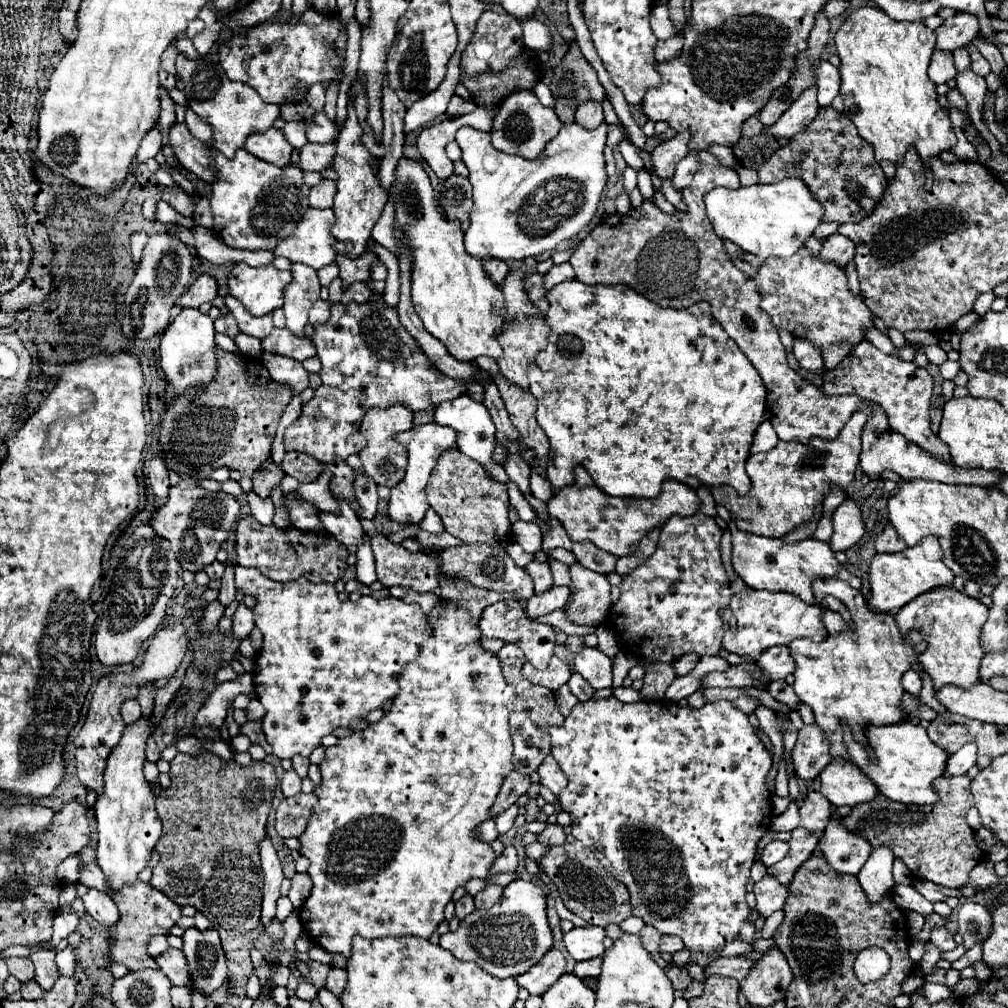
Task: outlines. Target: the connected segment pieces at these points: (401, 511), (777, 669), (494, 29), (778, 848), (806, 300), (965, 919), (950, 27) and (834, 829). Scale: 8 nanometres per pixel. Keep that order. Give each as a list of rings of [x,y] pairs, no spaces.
[[[414,425],[412,429],[400,433],[396,437],[404,447],[408,447],[408,469],[406,469],[406,477],[392,489],[390,501],[388,501],[388,513],[386,517],[392,523],[398,525],[408,525],[408,523],[420,523],[424,519],[424,513],[428,511],[428,501],[426,501],[426,483],[428,477],[436,465],[436,459],[442,455],[444,449],[456,447],[456,433],[450,427],[442,427],[442,425]]]
[[[786,645],[784,647],[770,647],[768,651],[764,651],[756,659],[756,665],[772,681],[774,679],[784,679],[788,673],[794,671],[794,661],[792,661],[790,651],[788,651]]]
[[[484,11],[476,23],[476,31],[474,31],[470,45],[462,53],[460,67],[468,75],[482,73],[482,71],[502,71],[522,51],[522,47],[524,47],[522,29],[512,17],[504,17],[504,15],[498,15],[494,11]]]
[[[772,841],[762,851],[762,863],[766,867],[770,867],[770,865],[778,863],[780,859],[784,859],[786,853],[788,853],[788,843],[786,841]]]
[[[800,247],[796,255],[792,255],[788,261],[780,259],[766,259],[766,263],[758,269],[754,277],[750,277],[756,283],[756,289],[760,291],[760,309],[768,313],[772,319],[772,325],[776,329],[790,331],[794,339],[804,339],[812,347],[816,347],[820,353],[832,345],[858,345],[866,339],[866,331],[874,329],[874,315],[864,303],[860,293],[852,293],[848,287],[848,275],[846,269],[838,263],[822,261],[818,255],[812,255],[806,247]]]
[[[972,901],[962,903],[958,911],[958,931],[964,937],[966,949],[970,949],[974,943],[984,941],[990,935],[990,929],[992,929],[992,921],[984,905]]]
[[[956,13],[936,29],[936,47],[940,51],[954,51],[964,47],[980,33],[978,19],[968,13]]]
[[[832,809],[818,849],[822,851],[822,855],[826,855],[826,861],[834,871],[856,875],[866,863],[872,845],[866,837],[852,835],[852,831],[846,829],[844,819],[836,813],[836,809]]]

